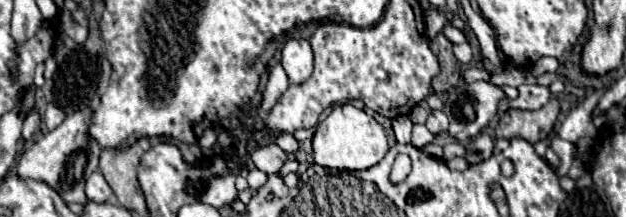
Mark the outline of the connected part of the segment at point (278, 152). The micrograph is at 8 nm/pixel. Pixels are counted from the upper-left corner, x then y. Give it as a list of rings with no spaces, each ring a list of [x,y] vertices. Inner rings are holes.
[[[267,145],[267,147],[259,147],[257,151],[253,151],[251,155],[251,163],[255,167],[259,167],[263,173],[271,175],[271,173],[279,173],[283,163],[287,161],[287,153],[277,147],[277,145]]]

